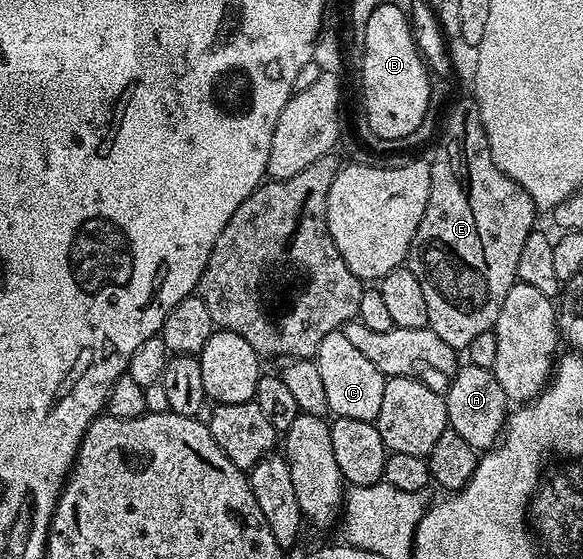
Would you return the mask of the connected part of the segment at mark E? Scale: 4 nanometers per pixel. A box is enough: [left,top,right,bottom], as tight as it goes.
[406,98,538,349]

